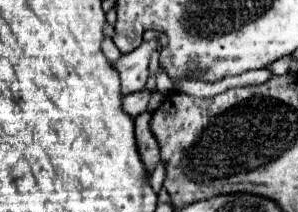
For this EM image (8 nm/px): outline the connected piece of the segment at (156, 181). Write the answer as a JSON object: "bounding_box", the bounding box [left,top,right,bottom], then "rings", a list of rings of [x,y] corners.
{"bounding_box":[150,161,165,194],"rings":[[[159,161],[157,166],[155,167],[153,173],[150,176],[150,185],[155,190],[156,194],[159,194],[163,181],[165,179],[165,163]]]}

